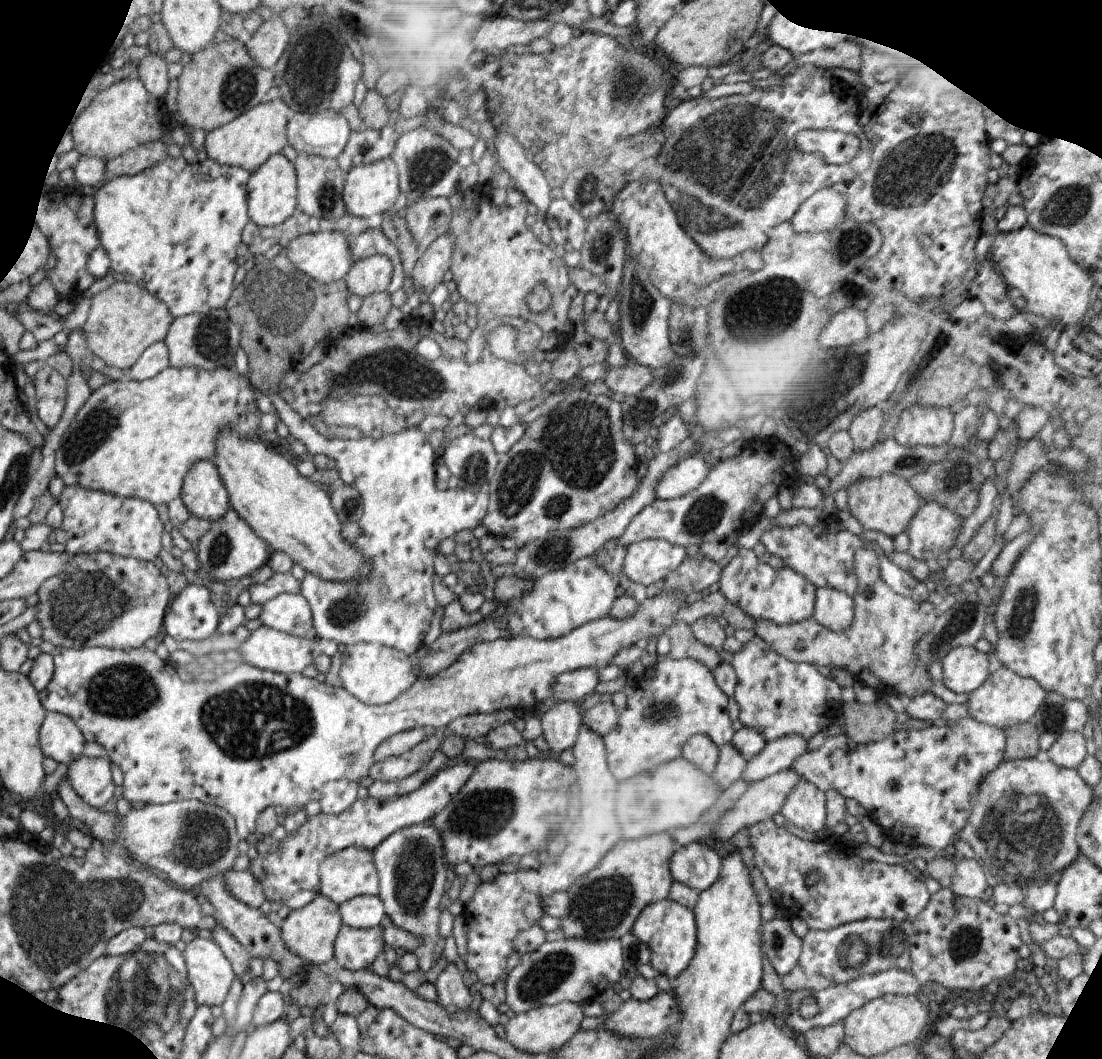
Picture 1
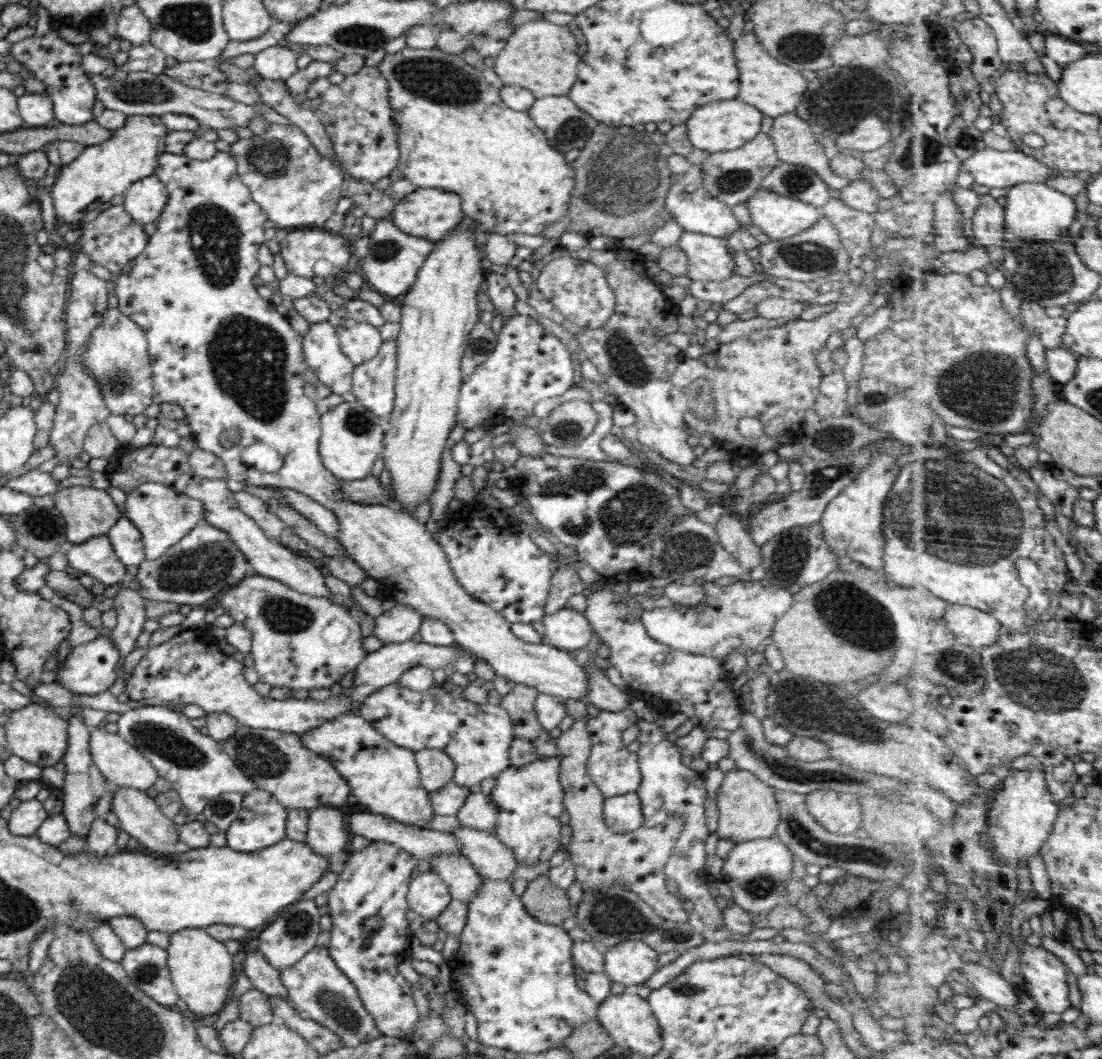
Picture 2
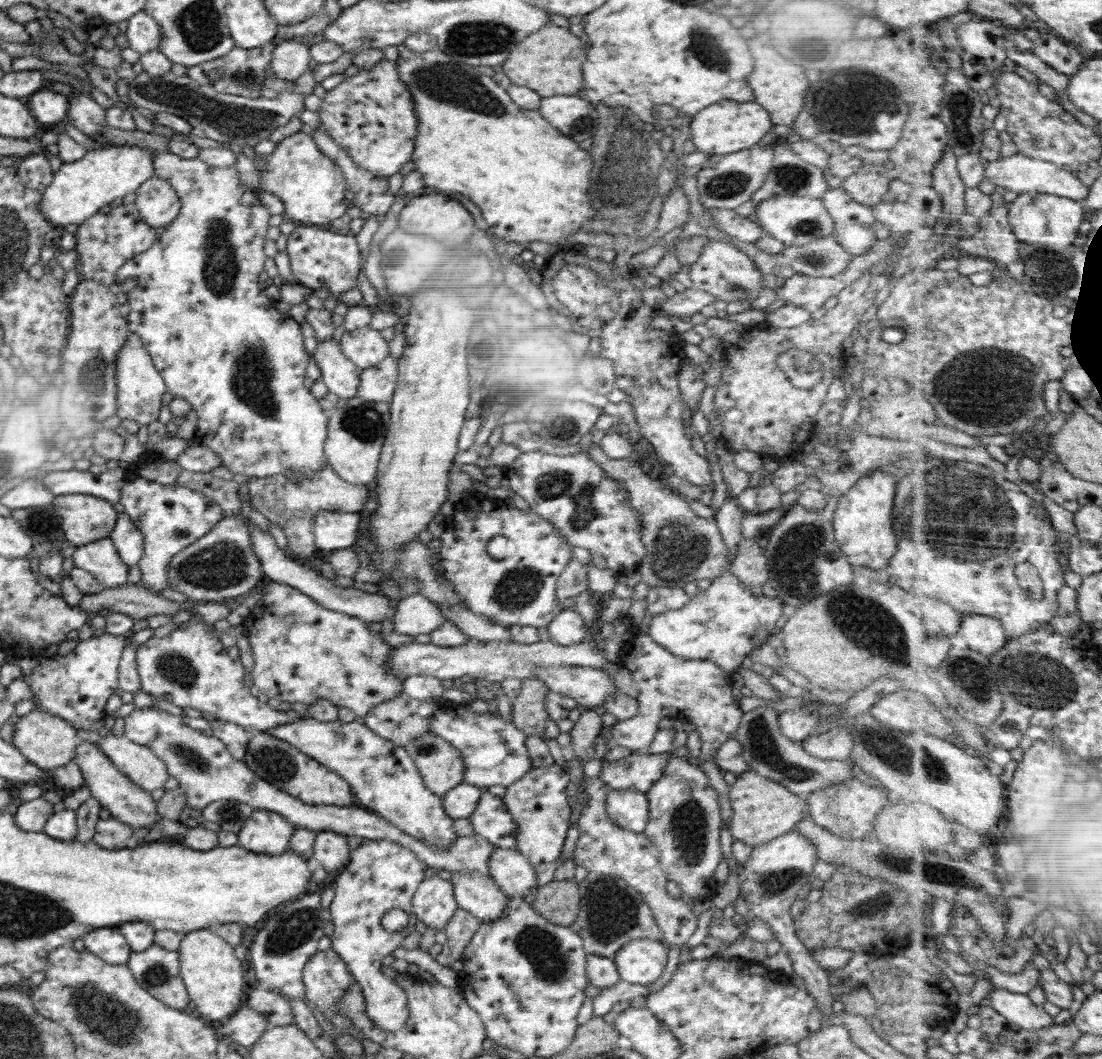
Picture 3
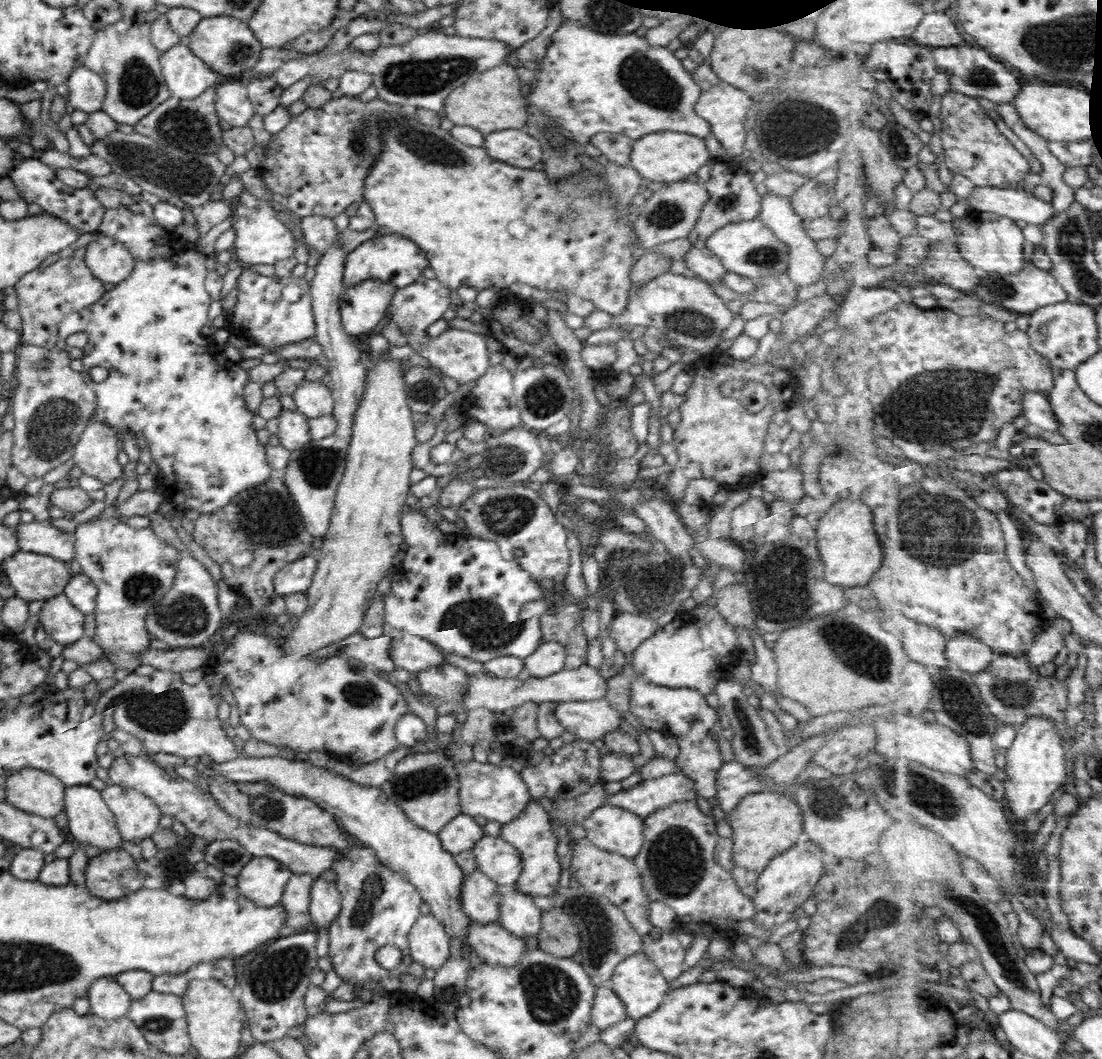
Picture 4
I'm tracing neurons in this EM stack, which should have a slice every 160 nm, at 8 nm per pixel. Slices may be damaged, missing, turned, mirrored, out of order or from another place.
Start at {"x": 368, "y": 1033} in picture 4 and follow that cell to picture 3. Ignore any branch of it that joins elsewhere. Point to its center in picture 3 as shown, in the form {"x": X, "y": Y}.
{"x": 442, "y": 1027}

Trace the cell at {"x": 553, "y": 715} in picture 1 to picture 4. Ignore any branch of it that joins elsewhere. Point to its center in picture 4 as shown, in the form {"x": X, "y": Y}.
{"x": 412, "y": 653}

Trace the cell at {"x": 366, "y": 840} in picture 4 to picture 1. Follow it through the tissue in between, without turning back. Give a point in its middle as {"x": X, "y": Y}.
{"x": 675, "y": 794}

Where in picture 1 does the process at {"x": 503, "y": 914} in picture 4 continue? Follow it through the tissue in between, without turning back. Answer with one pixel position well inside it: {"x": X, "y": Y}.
{"x": 778, "y": 755}

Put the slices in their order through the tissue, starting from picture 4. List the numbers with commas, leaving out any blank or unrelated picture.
4, 3, 2, 1

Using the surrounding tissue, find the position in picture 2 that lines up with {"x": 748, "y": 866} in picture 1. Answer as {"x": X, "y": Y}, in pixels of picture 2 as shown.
{"x": 348, "y": 863}

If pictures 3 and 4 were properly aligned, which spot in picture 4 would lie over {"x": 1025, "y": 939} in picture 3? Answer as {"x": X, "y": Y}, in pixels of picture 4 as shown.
{"x": 1015, "y": 949}

